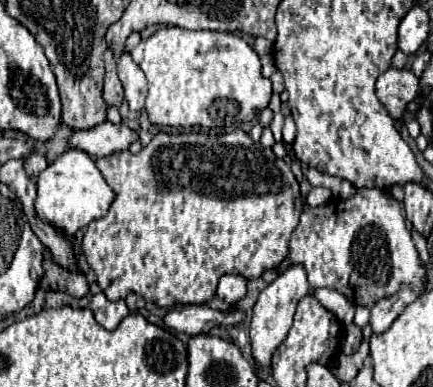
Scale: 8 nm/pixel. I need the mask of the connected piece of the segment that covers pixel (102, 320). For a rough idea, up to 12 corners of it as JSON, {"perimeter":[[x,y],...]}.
{"perimeter":[[103,293],[91,297],[89,309],[107,331],[117,329],[129,309],[123,299],[109,301]]}

